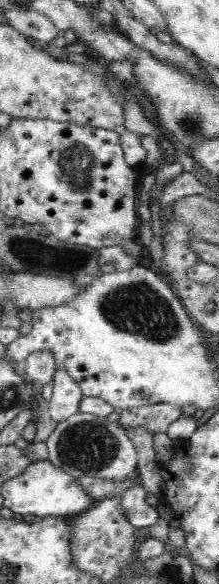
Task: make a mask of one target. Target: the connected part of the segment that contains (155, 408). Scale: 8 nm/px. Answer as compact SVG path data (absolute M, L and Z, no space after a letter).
M167 403L140 406L137 408L123 409L120 414L120 426L125 430L133 430L135 426L147 428L151 435L155 432L168 432L169 425L182 415L177 409Z

